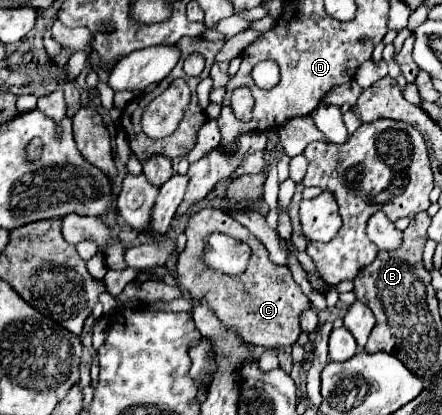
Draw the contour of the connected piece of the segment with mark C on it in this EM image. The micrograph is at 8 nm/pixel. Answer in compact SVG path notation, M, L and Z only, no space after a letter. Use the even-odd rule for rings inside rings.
M203 209L195 213L187 223L187 247L177 259L177 277L179 287L189 293L193 299L205 299L209 307L219 315L219 319L225 325L237 327L239 335L251 343L261 347L291 347L297 343L299 337L299 313L305 311L311 301L301 291L301 287L295 283L291 271L287 267L277 267L269 261L265 245L257 241L241 223L237 223L231 215L219 211L219 209ZM211 233L223 233L233 239L239 239L251 247L251 257L245 273L237 277L229 277L223 273L217 273L215 269L209 269L203 265L203 247L207 241L207 235Z

